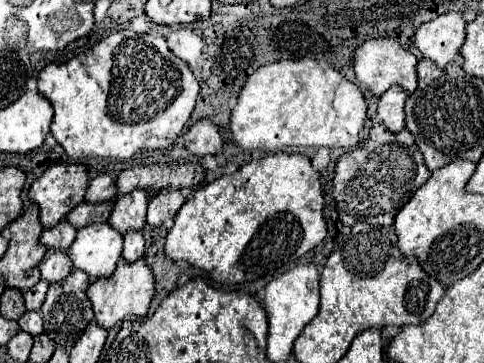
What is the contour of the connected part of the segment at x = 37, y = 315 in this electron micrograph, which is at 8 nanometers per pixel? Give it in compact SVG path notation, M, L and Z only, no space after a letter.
M29 310L25 312L21 318L19 318L19 328L37 336L43 332L43 326L41 326L41 312L39 310Z

